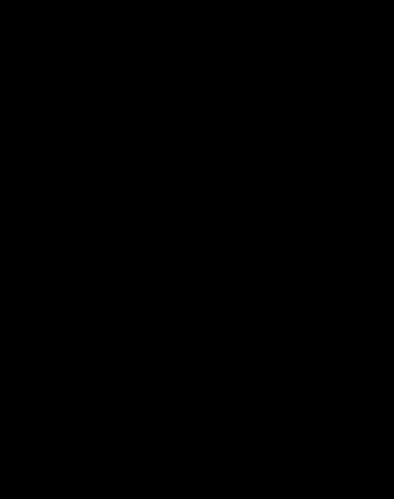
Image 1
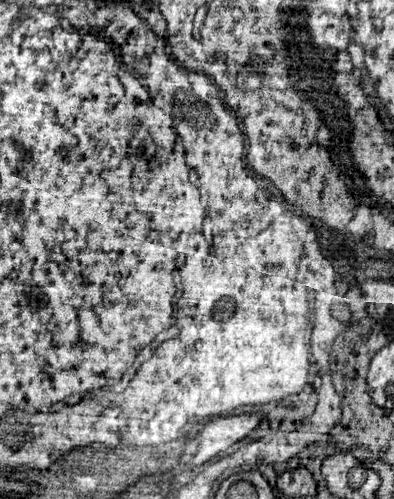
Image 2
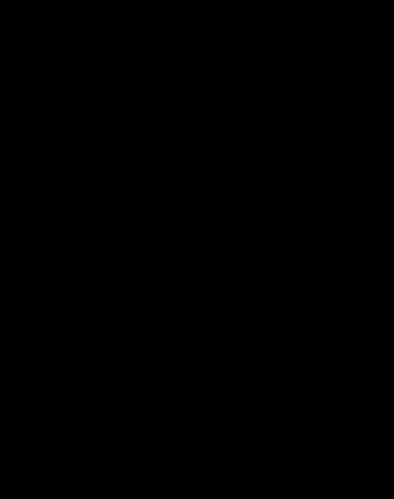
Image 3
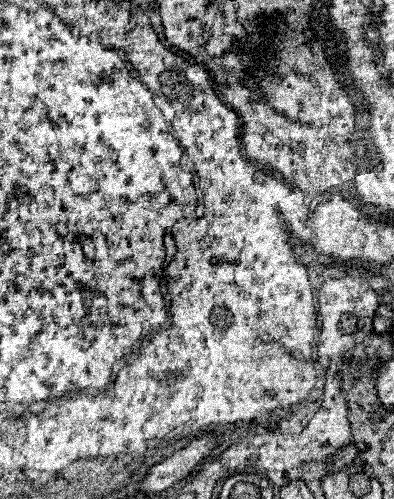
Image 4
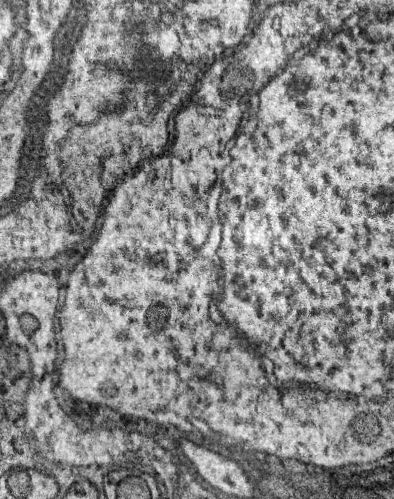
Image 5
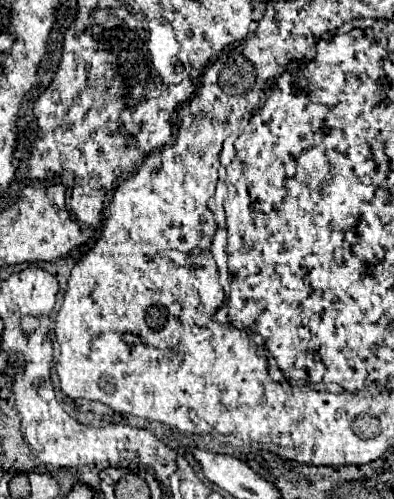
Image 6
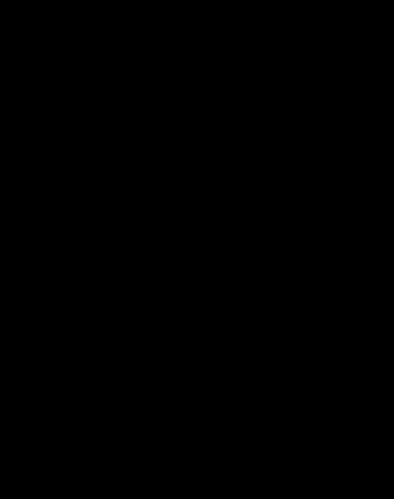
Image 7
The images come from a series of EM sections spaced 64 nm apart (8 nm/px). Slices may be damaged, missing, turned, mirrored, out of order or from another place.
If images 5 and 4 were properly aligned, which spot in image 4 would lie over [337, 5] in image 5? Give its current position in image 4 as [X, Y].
[71, 3]

